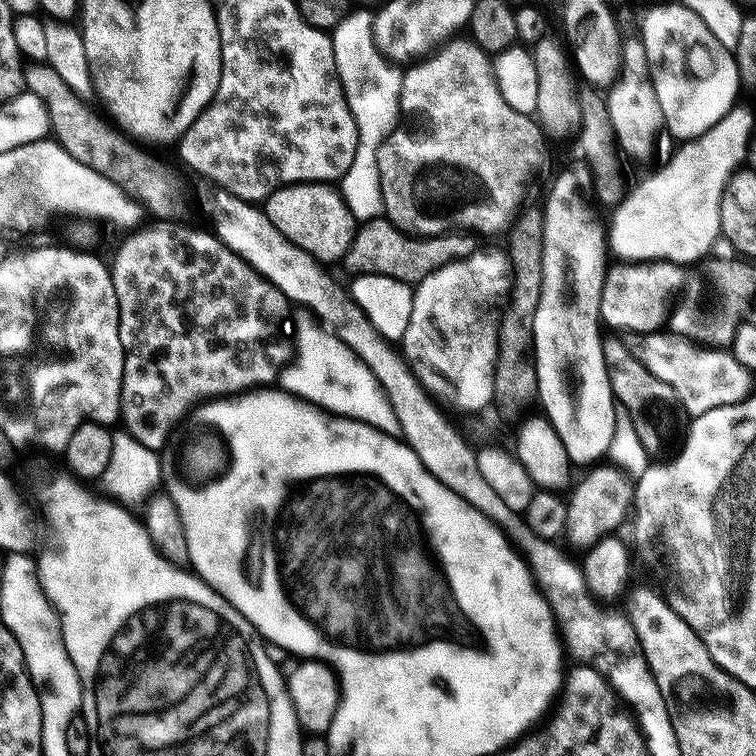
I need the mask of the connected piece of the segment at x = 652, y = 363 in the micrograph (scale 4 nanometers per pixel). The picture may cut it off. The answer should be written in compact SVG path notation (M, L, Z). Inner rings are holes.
M661 330L645 335L638 347L638 358L662 383L667 384L668 391L680 399L680 404L695 418L706 414L706 410L718 406L739 404L751 395L753 373L738 362L735 355L724 348L705 346L699 342L680 336L667 336Z

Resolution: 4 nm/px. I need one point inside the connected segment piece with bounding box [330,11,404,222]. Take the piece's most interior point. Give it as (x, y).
(372, 84)

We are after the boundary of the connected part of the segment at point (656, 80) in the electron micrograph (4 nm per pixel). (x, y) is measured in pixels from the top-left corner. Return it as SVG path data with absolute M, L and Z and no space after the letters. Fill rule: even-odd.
M683 3L656 4L638 29L646 46L654 94L662 106L666 132L676 142L693 140L714 127L737 103L742 77L735 55L722 46L697 15Z

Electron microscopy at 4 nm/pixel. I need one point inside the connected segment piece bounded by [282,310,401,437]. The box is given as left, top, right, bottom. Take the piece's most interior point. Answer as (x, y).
(330, 375)

